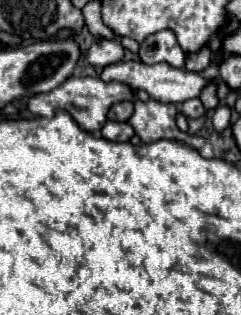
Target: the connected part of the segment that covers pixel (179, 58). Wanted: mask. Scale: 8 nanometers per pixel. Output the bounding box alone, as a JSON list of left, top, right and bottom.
[138,30,186,68]

